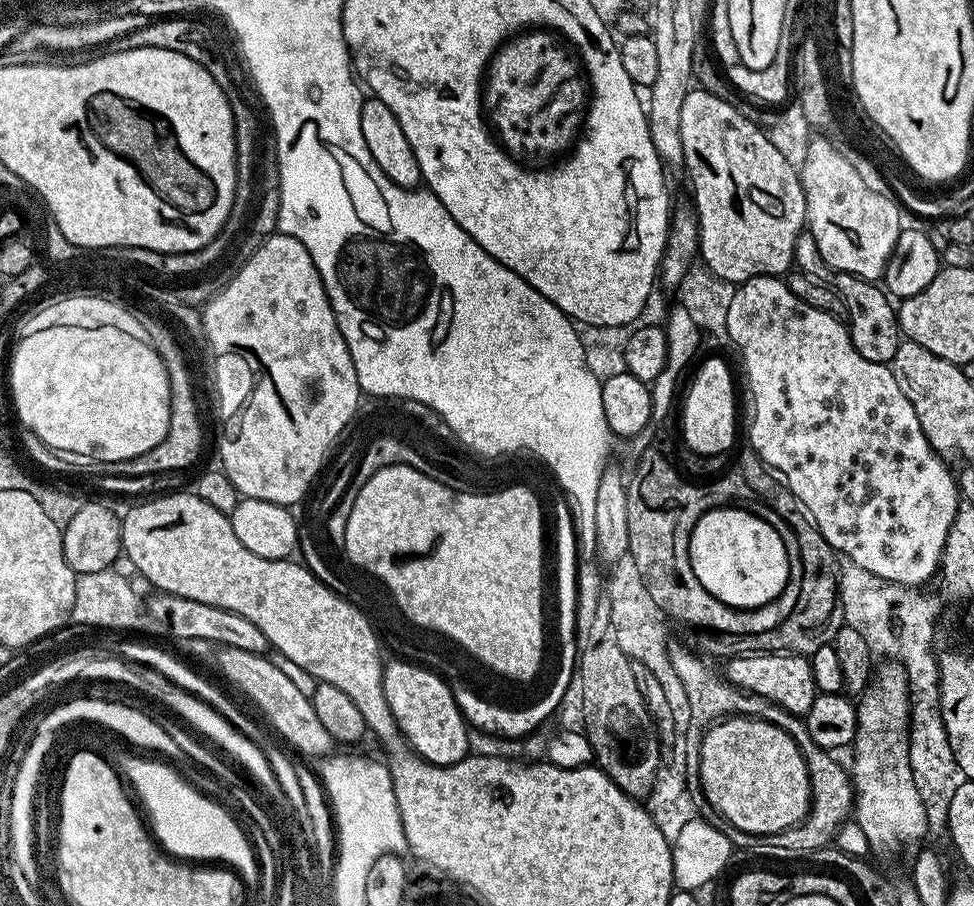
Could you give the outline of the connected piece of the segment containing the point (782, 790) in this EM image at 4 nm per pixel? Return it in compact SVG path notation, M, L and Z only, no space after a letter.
M737 714L720 720L716 724L712 724L704 733L703 741L700 744L698 773L698 782L702 784L702 792L709 806L720 812L721 816L727 821L727 825L740 829L744 833L750 833L758 838L763 838L767 835L776 835L788 828L792 828L808 815L808 808L811 804L811 792L809 790L809 772L806 770L805 759L802 758L801 751L798 750L798 746L794 740L781 727L774 726L768 722L754 719L752 716Z

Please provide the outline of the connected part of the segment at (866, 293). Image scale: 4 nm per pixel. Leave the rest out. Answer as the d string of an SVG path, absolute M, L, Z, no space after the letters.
M808 230L801 232L794 246L794 264L799 271L805 272L812 279L827 284L844 300L848 308L846 327L852 338L854 350L862 354L862 358L870 358L870 362L891 365L894 354L898 354L898 346L902 339L897 309L890 299L889 293L879 283L863 280L861 276L851 276L845 272L835 272L823 260L818 252L818 245Z

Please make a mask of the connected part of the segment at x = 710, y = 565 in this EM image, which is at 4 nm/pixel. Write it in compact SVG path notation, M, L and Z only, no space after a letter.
M725 506L723 508L712 508L709 512L702 514L701 520L692 528L689 536L689 558L693 564L694 574L697 575L698 582L705 587L714 598L720 599L726 606L737 609L751 609L761 607L763 604L770 603L775 600L780 592L787 584L788 580L788 562L786 554L786 546L782 542L782 538L774 528L766 523L755 511L747 512L744 506Z

